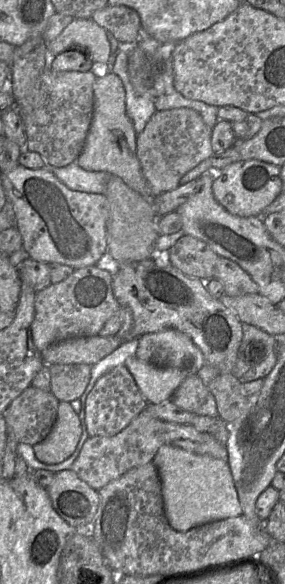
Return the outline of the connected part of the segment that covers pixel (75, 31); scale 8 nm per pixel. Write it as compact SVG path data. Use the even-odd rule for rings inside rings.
M74 18L54 42L47 45L47 53L54 58L75 46L85 48L96 63L108 63L111 45L107 31L91 18Z

